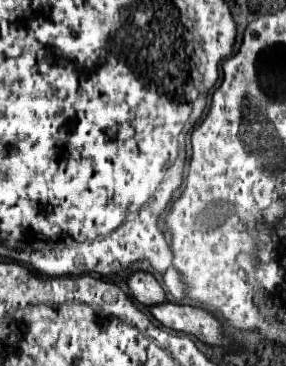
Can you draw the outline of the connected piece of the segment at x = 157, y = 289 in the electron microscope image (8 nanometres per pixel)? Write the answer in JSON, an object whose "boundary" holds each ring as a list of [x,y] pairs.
{"boundary":[[[134,271],[128,277],[128,289],[130,295],[142,303],[142,305],[156,305],[156,303],[164,303],[166,301],[166,293],[164,289],[158,285],[158,281],[146,273],[146,271]]]}

